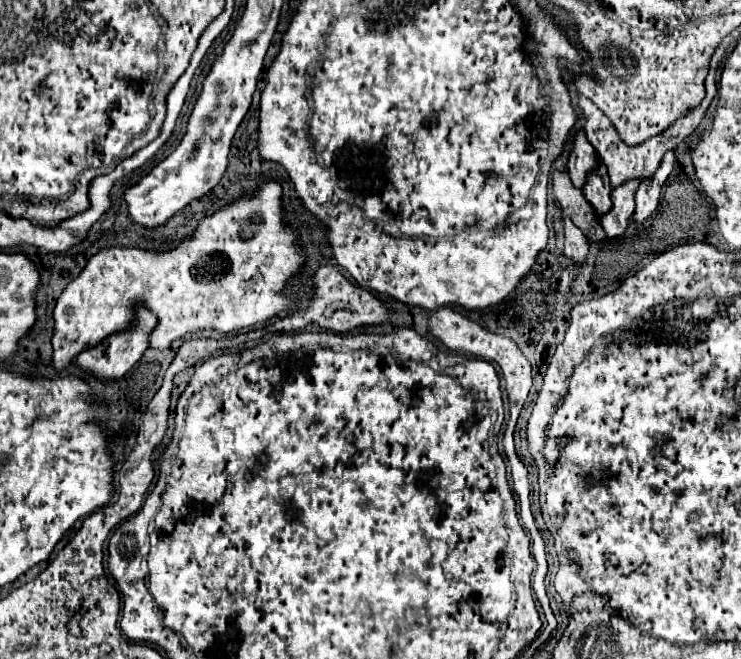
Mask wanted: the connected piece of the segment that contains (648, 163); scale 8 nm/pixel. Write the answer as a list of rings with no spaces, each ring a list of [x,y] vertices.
[[[713,58],[711,62],[711,70],[709,70],[709,76],[705,80],[705,86],[707,86],[707,96],[703,98],[701,106],[697,106],[697,110],[689,110],[689,114],[681,116],[677,122],[673,122],[673,126],[669,126],[669,130],[663,130],[661,134],[653,136],[651,140],[645,140],[641,146],[625,146],[625,142],[621,142],[619,134],[617,134],[617,128],[609,122],[609,118],[605,118],[605,114],[601,114],[601,110],[589,102],[589,98],[585,96],[577,96],[577,106],[581,108],[583,116],[585,116],[585,134],[587,134],[587,140],[593,144],[593,148],[597,150],[597,154],[601,156],[601,160],[605,162],[607,170],[609,170],[609,176],[611,176],[611,186],[619,186],[621,182],[629,180],[629,178],[645,178],[649,174],[653,174],[663,158],[663,154],[671,148],[677,148],[679,142],[683,142],[683,138],[687,138],[689,134],[695,132],[695,128],[699,126],[705,110],[709,108],[713,96],[717,94],[717,86],[715,86],[715,74],[717,74],[717,64],[719,64],[719,58]]]

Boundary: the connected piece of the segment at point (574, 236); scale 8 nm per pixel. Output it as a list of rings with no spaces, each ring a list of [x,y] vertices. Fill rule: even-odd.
[[[565,220],[565,250],[563,254],[575,262],[583,262],[589,250],[589,242],[585,242],[585,234],[573,226],[573,222]]]

